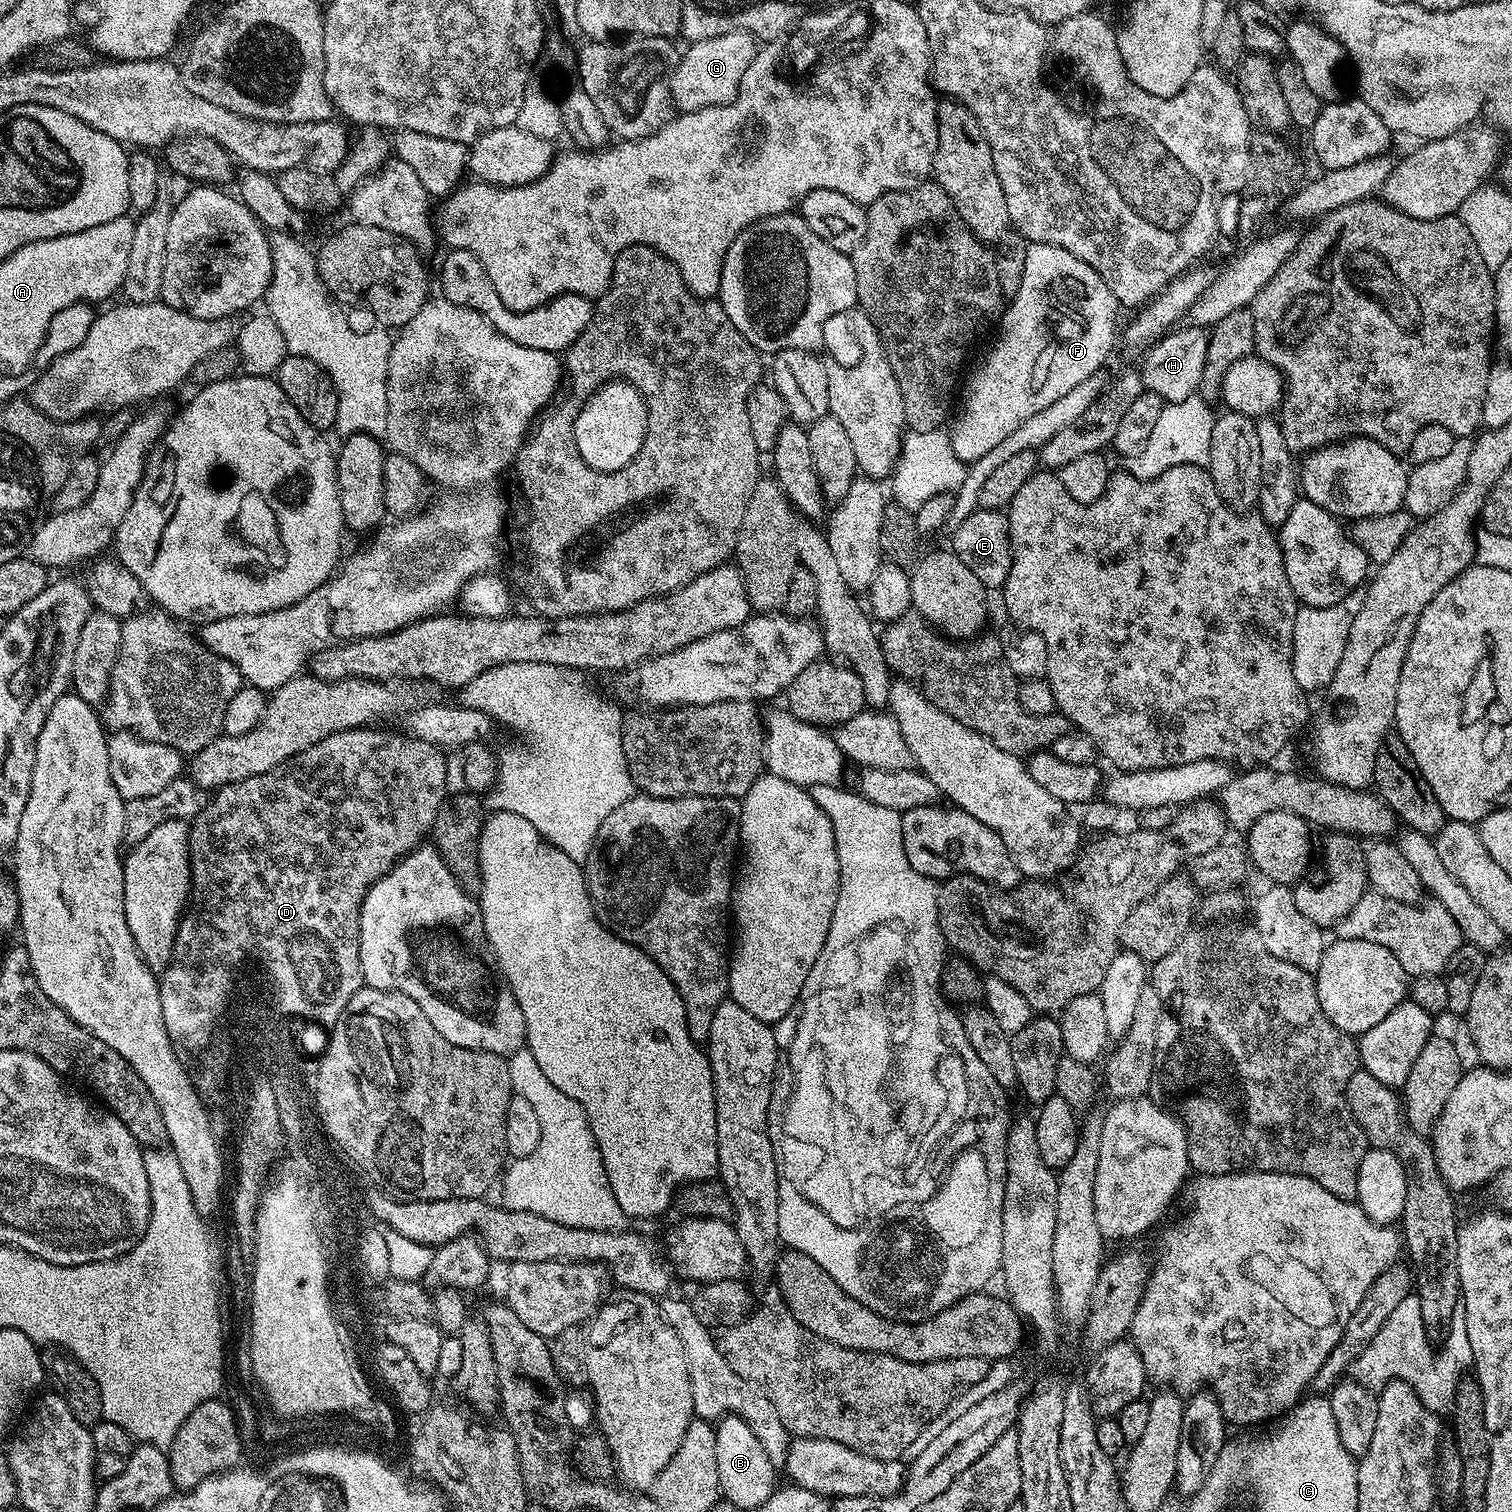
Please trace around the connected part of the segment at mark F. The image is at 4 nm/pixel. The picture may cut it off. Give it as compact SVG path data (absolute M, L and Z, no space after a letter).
M1029 243L1026 250L1026 268L1022 275L1022 284L1016 296L1011 297L1010 303L1003 309L1002 315L998 321L1000 333L996 336L996 341L992 344L992 349L984 356L984 361L977 366L972 372L972 377L967 380L962 388L962 396L964 392L964 412L957 411L956 425L950 428L952 438L952 449L959 460L971 462L982 458L982 454L986 454L1002 442L1002 438L1008 437L1014 430L1018 430L1018 426L1022 426L1022 422L1026 422L1026 418L1033 417L1040 410L1046 410L1046 406L1050 406L1052 402L1058 402L1058 398L1062 398L1062 394L1069 393L1074 390L1074 386L1078 386L1078 382L1086 382L1086 378L1097 375L1101 371L1100 367L1104 364L1104 359L1112 352L1112 343L1118 340L1118 328L1116 332L1116 311L1118 305L1114 294L1110 294L1110 286L1106 286L1106 282L1102 282L1102 278L1091 266L1086 262L1082 262L1082 258L1074 258L1074 254L1070 254L1070 250L1062 250L1053 244L1033 244Z

